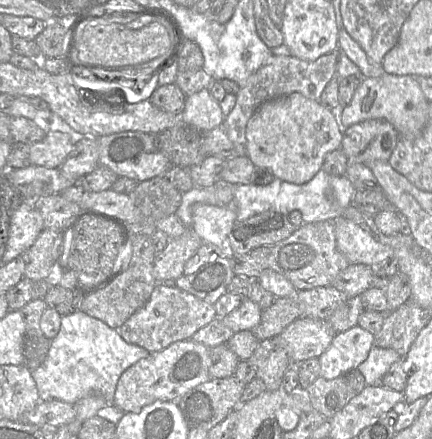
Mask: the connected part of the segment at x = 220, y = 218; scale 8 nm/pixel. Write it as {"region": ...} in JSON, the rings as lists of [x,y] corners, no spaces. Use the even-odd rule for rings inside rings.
{"region":[[[233,196],[232,202],[224,206],[203,203],[195,204],[192,210],[192,225],[190,229],[192,229],[204,243],[225,247],[236,220],[236,204],[234,203]]]}

